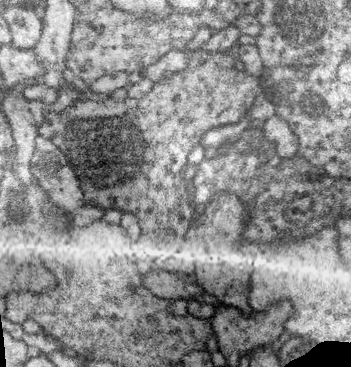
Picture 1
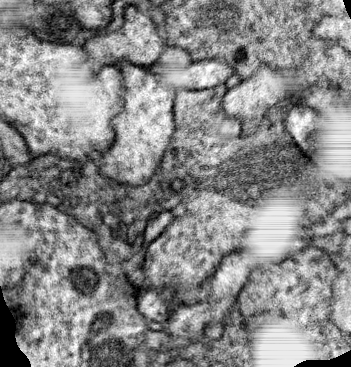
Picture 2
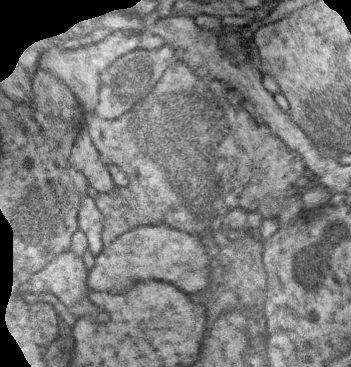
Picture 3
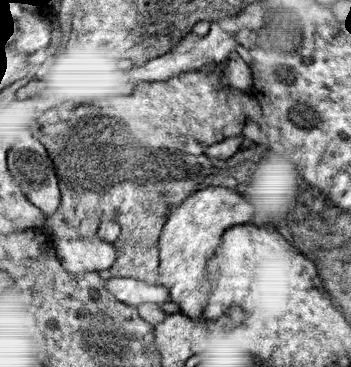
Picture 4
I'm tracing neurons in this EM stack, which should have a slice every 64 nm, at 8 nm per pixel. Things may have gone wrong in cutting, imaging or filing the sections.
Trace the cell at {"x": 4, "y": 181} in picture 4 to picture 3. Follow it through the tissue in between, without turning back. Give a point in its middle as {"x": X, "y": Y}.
{"x": 78, "y": 72}

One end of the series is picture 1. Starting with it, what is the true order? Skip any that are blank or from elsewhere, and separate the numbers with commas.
1, 2, 4, 3

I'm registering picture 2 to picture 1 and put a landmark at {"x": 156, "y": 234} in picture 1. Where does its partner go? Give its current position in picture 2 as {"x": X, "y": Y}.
{"x": 200, "y": 134}

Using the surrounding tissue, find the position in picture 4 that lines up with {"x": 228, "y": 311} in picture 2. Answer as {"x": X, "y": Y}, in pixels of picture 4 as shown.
{"x": 181, "y": 43}

